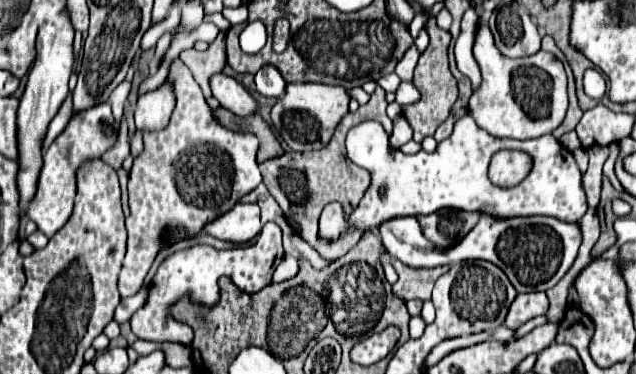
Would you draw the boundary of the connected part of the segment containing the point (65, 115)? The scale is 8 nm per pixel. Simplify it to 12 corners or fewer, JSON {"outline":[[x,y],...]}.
{"outline":[[71,96],[49,124],[43,148],[47,148],[69,124],[73,114]]}

